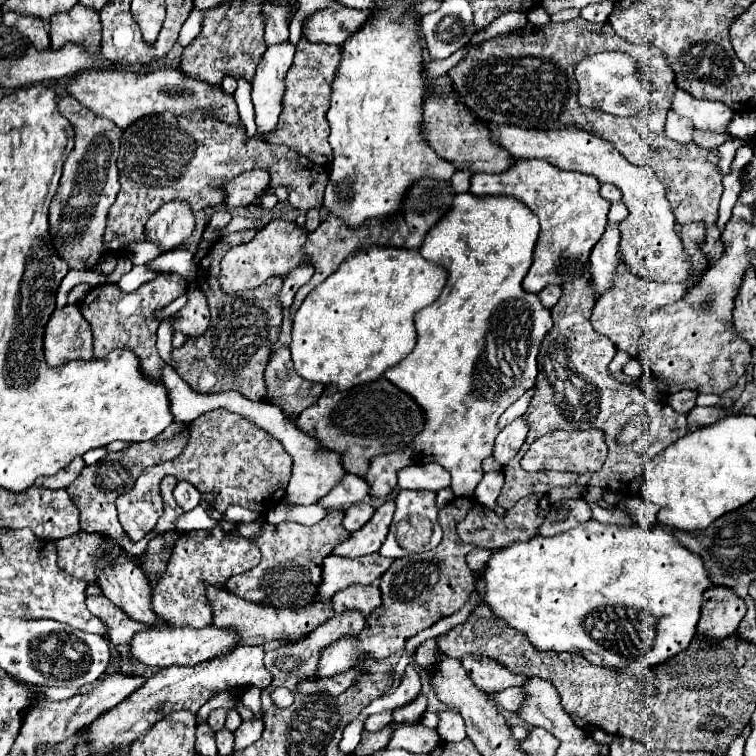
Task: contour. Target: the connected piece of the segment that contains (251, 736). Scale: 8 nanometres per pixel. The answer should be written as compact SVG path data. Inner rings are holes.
M240 706L236 710L242 716L242 726L234 732L234 736L236 736L234 752L238 752L240 748L246 748L250 744L254 744L260 738L260 734L262 734L262 720L256 720L254 714L248 708L244 708L244 706Z

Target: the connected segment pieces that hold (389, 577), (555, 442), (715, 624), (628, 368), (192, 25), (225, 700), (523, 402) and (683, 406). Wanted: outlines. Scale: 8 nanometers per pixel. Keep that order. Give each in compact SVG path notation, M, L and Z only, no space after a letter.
M454 498L438 514L438 522L444 530L442 542L432 552L406 556L392 562L392 566L380 578L382 608L378 608L378 612L374 612L374 616L366 620L366 626L358 636L342 636L320 652L316 678L332 678L364 660L382 660L402 650L408 638L426 630L436 620L458 612L466 604L466 600L474 592L474 580L470 578L466 554L474 546L460 540L456 526L470 508L470 498Z
M598 428L590 430L576 430L576 432L566 432L566 430L554 430L530 444L526 454L520 460L520 466L528 472L538 472L538 470L558 470L558 472L596 472L602 468L608 456L608 446L604 442L604 432Z
M712 586L704 592L696 636L710 642L724 640L736 630L744 614L746 606L734 592L724 586Z
M632 358L632 360L624 366L624 370L622 370L622 372L638 380L638 378L642 378L642 376L644 376L644 364L642 364L638 358Z
M194 8L194 10L190 12L190 16L186 18L186 22L184 22L182 30L180 30L180 38L178 38L178 42L180 42L182 46L188 46L188 44L190 44L190 42L196 38L196 34L200 32L200 24L202 24L202 12L206 12L206 10Z
M244 688L218 692L216 696L212 696L212 698L198 710L198 714L196 714L196 722L198 722L198 724L206 724L206 720L208 720L210 713L213 710L216 710L216 708L226 708L226 710L228 710L240 706L240 702L242 702L242 694L244 694Z
M534 388L526 391L516 402L514 402L508 409L500 416L498 421L499 430L504 429L514 419L523 415L527 408L532 396L534 395Z
M682 390L682 392L676 392L676 394L668 396L668 404L674 410L678 410L680 414L688 414L694 408L696 396L698 396L698 392L694 392L694 390Z

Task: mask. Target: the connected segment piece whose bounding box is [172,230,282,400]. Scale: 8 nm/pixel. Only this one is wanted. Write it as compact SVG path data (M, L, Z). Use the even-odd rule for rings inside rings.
M244 230L244 232L222 236L200 260L196 284L198 288L202 288L202 292L206 292L206 298L210 304L210 326L202 336L188 336L184 346L172 348L172 360L174 360L176 372L196 392L214 394L224 390L238 390L250 400L266 398L266 384L262 374L266 370L272 344L278 340L278 332L282 326L282 304L278 300L282 280L270 278L260 288L244 292L244 294L234 294L234 296L224 294L218 284L220 260L224 252L232 248L234 244L252 240L256 232L258 230ZM258 294L260 294L260 304L258 304Z

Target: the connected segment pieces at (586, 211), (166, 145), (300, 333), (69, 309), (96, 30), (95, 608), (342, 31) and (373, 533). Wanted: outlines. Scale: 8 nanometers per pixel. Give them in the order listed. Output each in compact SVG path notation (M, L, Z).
M514 160L514 168L500 174L474 174L470 192L478 196L506 194L526 202L540 218L540 236L534 250L534 262L524 278L526 292L540 292L548 284L576 280L590 268L590 252L602 238L608 224L610 202L600 196L600 182L594 176L560 170L544 160Z
M202 112L188 116L160 114L130 124L120 144L118 170L122 188L108 212L104 234L106 250L118 254L118 250L126 248L130 242L142 242L148 218L170 200L188 202L192 212L222 204L220 184L252 168L270 174L270 190L286 186L288 202L296 210L308 212L312 208L322 208L322 192L330 180L326 166L304 162L304 158L288 146L272 146L260 138L248 138L242 126L222 124Z
M376 246L356 252L346 262L342 262L340 268L330 274L320 286L316 286L298 308L290 342L296 372L308 382L336 386L338 390L376 380L414 350L418 340L414 316L440 296L446 278L448 274L442 266L424 260L416 250Z
M78 304L56 308L44 328L44 360L48 366L62 366L72 360L93 358L90 324L82 318Z
M76 4L70 12L54 14L50 20L50 40L52 48L58 50L62 44L82 44L90 56L100 54L100 38L102 38L102 28L100 28L100 18L98 12Z
M102 594L100 596L88 596L86 606L90 608L90 612L94 612L94 616L104 620L104 624L108 628L106 638L116 646L118 644L130 644L130 640L136 632L148 628L146 624L130 620L120 608L110 604L110 600L106 600L106 596L102 596Z
M332 4L326 10L320 10L304 20L302 34L310 42L326 42L326 44L342 44L350 38L350 34L358 32L362 22L370 20L368 10L346 8L342 4Z
M388 498L374 512L372 520L368 524L364 524L360 530L356 530L354 536L350 536L350 540L338 544L332 554L346 556L346 558L358 558L358 556L378 552L378 548L382 546L382 540L386 538L392 518L394 518L394 500Z

